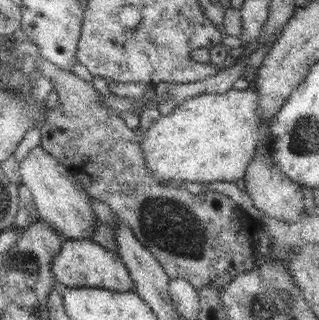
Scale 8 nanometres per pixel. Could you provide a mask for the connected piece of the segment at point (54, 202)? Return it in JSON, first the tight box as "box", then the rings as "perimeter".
{"box":[20,147,98,241],"perimeter":[[[35,147],[23,162],[20,163],[20,174],[22,186],[29,188],[32,192],[34,205],[38,210],[38,218],[46,222],[56,232],[60,232],[65,241],[81,238],[92,238],[92,232],[98,220],[96,212],[92,207],[94,199],[88,190],[79,182],[69,168],[61,164],[52,154],[45,149]]]}

